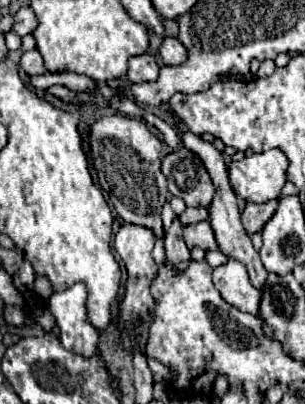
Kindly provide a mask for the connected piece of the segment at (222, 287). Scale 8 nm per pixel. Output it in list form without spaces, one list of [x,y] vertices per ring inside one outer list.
[[[228,259],[226,265],[214,269],[214,285],[224,297],[226,303],[238,307],[240,311],[258,313],[258,289],[250,285],[246,267],[234,259]]]

